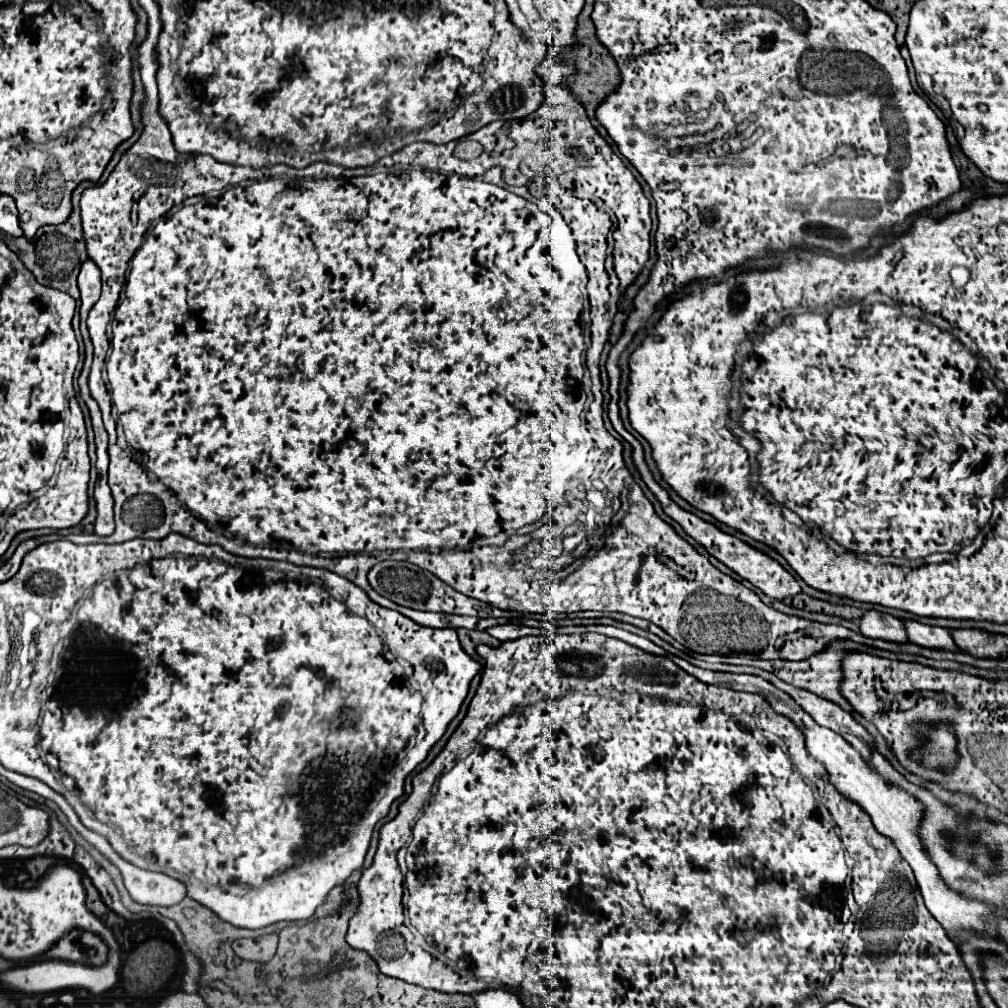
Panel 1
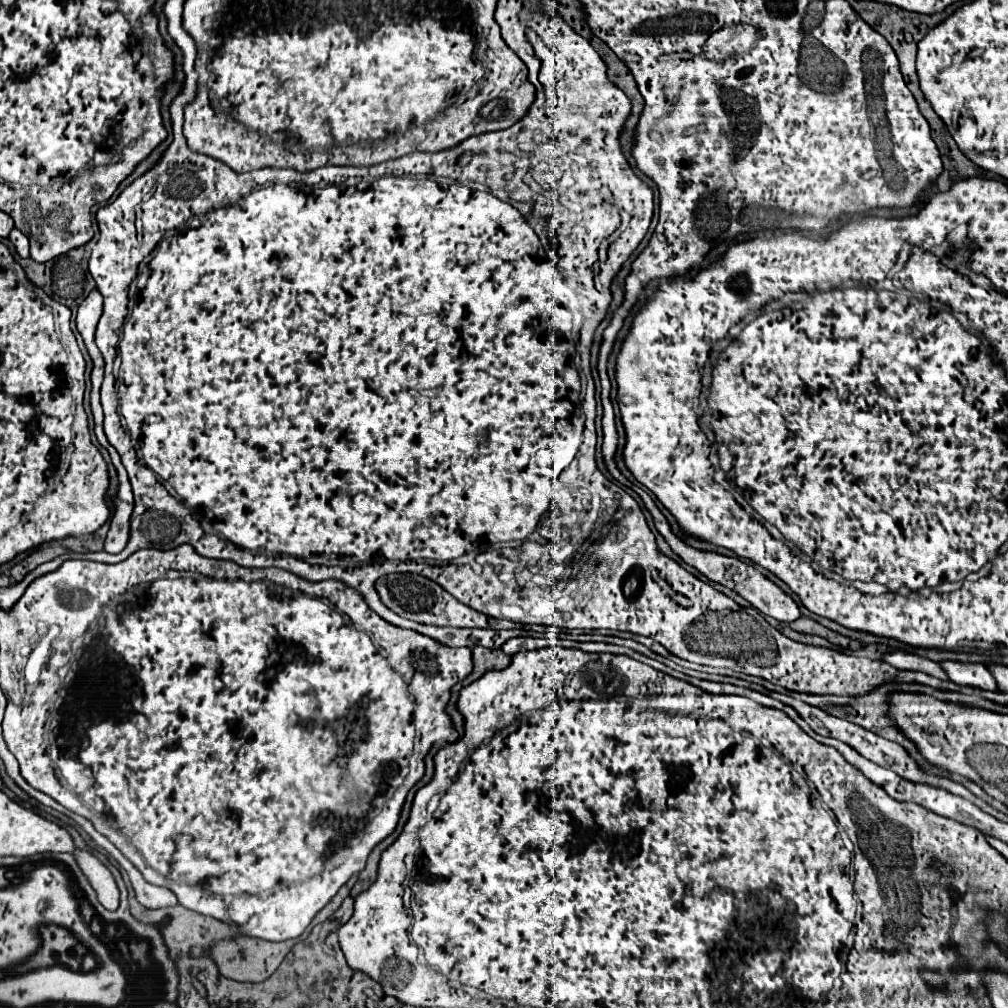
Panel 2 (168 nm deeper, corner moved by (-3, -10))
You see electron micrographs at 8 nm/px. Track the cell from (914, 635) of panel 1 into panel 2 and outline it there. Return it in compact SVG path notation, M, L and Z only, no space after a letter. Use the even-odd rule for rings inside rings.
M946 661L946 663L942 663L942 667L946 667L948 677L960 687L976 687L976 689L984 689L984 691L998 691L998 685L996 685L992 673L984 665Z

